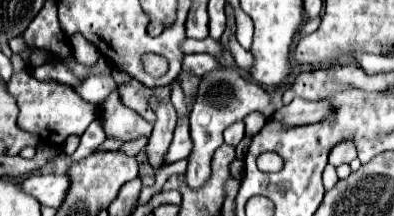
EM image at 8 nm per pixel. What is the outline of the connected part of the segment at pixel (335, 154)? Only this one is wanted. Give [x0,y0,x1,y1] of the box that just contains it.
[329,141,357,167]

